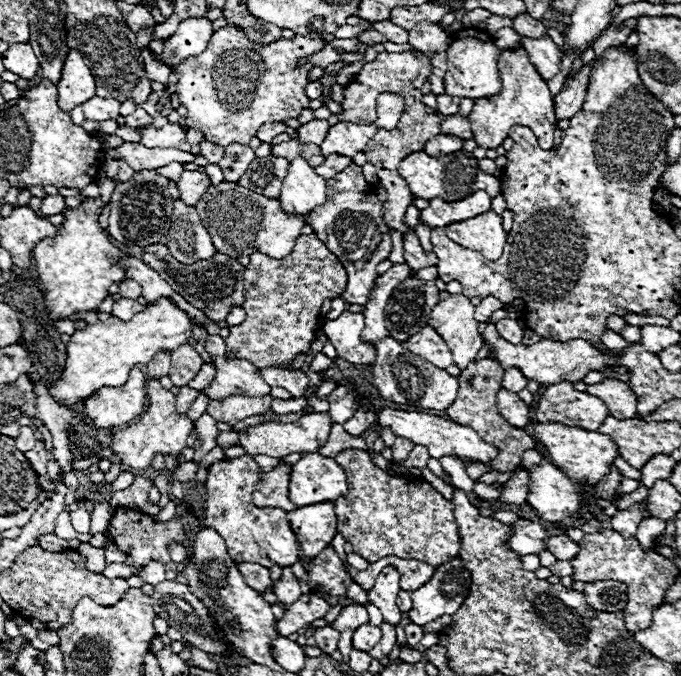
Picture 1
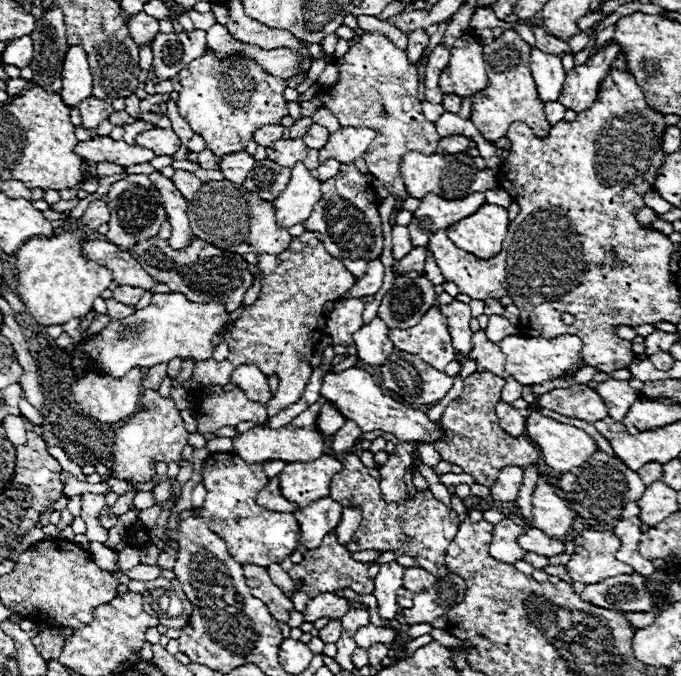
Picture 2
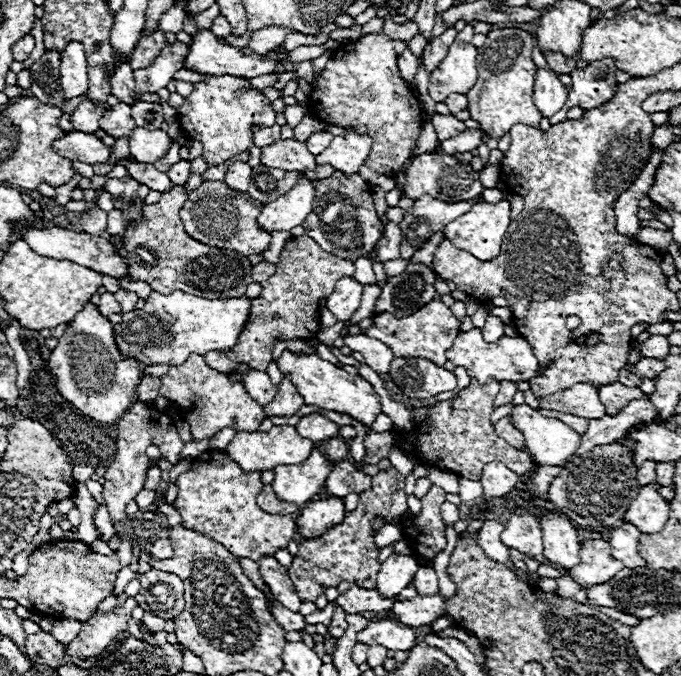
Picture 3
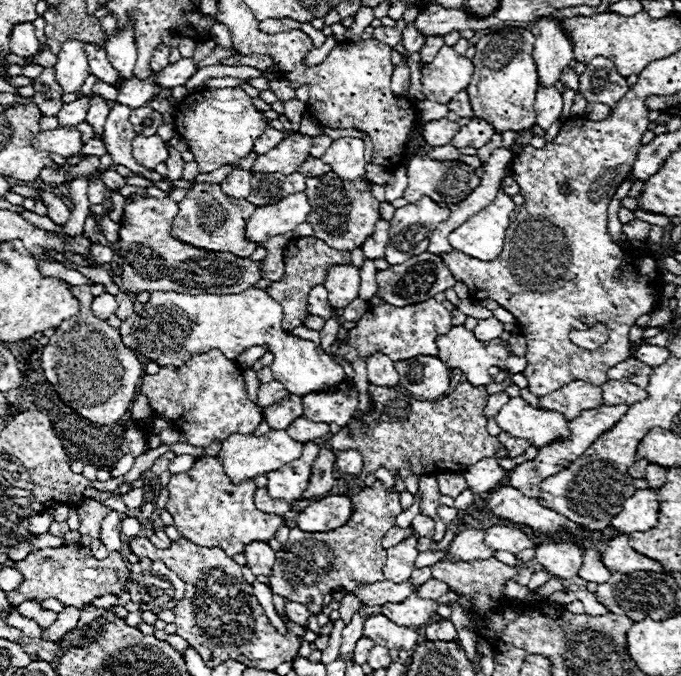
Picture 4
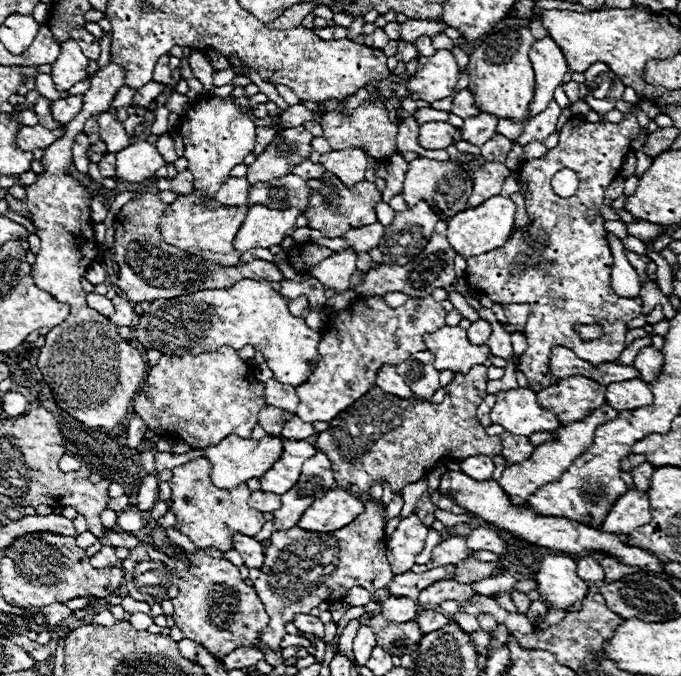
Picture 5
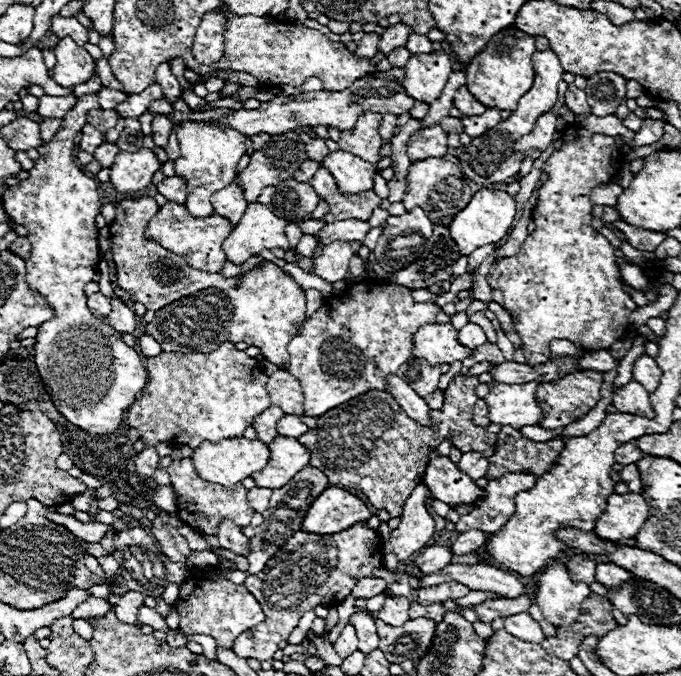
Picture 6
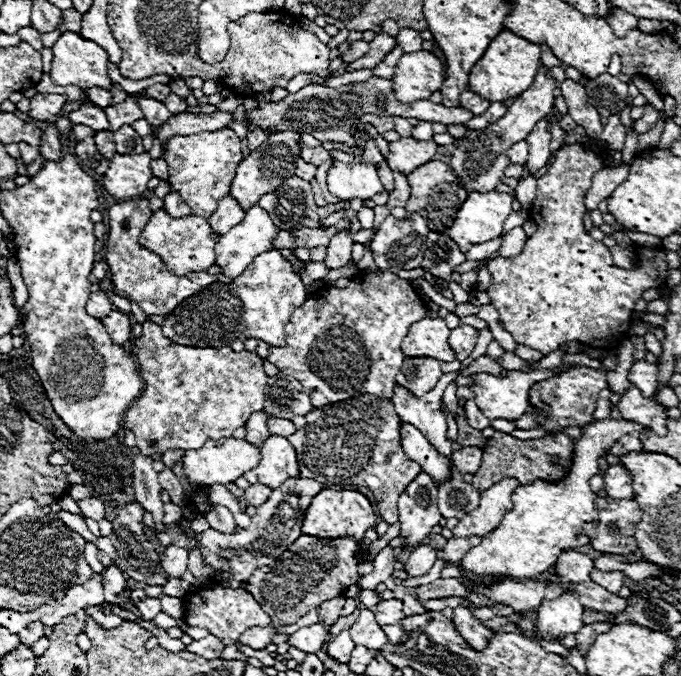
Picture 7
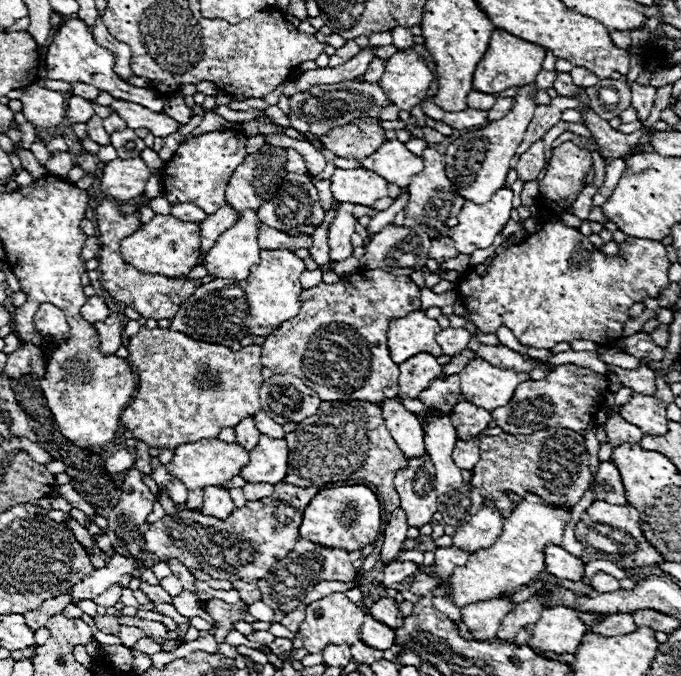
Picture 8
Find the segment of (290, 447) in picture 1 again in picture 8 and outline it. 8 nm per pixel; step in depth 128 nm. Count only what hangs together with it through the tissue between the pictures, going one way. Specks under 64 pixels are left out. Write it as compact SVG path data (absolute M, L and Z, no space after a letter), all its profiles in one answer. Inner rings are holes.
M210 438L210 440L180 444L174 450L172 462L166 464L166 470L170 472L172 478L180 480L186 486L186 490L198 490L198 488L206 488L206 486L220 486L220 484L232 480L232 476L240 474L240 468L246 462L248 462L248 452L244 448L240 448L238 444L224 444L216 438Z

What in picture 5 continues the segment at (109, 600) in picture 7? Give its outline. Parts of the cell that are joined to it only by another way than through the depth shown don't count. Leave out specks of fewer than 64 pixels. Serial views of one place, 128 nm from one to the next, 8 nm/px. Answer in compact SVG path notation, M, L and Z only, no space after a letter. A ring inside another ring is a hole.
M108 546L108 548L98 550L94 556L90 556L90 564L94 564L96 568L104 568L104 566L110 566L110 564L118 564L118 558L114 554L114 548Z

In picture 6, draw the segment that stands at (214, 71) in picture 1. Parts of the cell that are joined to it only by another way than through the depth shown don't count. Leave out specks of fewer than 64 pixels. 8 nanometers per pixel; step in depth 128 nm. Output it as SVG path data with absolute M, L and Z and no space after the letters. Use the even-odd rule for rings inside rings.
M192 120L184 122L178 128L176 136L180 144L180 156L174 160L174 170L176 176L186 180L186 210L192 216L206 218L214 212L210 196L236 180L236 164L246 154L246 138L244 134L226 126L214 126L208 122L202 124Z

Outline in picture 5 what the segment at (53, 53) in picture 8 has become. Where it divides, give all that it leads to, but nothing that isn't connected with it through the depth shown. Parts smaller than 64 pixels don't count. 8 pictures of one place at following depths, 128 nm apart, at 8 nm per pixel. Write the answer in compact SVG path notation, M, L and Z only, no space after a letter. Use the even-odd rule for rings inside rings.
M74 40L60 44L60 56L52 64L52 78L58 92L70 90L74 84L86 80L88 76L88 58L82 54L80 46ZM168 132L160 134L158 140L156 140L156 148L158 152L162 152L162 156L166 156L166 162L176 162L178 156L174 152L174 142L172 142L172 136Z

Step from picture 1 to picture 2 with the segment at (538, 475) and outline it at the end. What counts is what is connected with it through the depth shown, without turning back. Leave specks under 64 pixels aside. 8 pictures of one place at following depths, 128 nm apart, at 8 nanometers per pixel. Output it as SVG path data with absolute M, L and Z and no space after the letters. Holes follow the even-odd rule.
M540 478L532 496L532 518L534 524L546 532L548 536L556 536L556 540L568 542L570 530L574 522L574 512L566 506L564 498L558 496L556 486L548 482L548 478Z

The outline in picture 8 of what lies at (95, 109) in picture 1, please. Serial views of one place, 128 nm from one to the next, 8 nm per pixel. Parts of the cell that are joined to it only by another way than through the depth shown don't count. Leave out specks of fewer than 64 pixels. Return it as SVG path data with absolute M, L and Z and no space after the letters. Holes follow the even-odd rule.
M38 82L22 90L22 114L28 122L42 128L52 128L62 124L66 116L66 100L60 92L42 88Z

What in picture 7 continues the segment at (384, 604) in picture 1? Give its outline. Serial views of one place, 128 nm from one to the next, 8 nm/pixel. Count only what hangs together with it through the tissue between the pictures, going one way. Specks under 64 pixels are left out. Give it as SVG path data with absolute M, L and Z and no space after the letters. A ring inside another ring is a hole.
M420 472L414 482L398 498L400 536L408 538L408 546L420 544L442 518L436 506L438 488L426 472Z

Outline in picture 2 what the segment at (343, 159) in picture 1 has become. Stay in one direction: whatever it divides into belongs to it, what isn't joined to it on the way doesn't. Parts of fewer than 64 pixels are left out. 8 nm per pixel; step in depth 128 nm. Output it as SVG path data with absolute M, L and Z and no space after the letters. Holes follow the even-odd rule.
M326 160L326 162L322 162L316 170L312 170L310 174L316 178L316 180L330 180L330 178L334 178L336 176L336 172L338 172L338 168L340 168L340 164L336 162L336 160Z

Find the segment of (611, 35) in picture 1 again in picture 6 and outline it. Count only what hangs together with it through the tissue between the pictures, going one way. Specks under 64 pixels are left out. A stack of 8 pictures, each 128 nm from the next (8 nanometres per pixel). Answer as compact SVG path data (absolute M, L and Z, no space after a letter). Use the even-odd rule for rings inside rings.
M598 72L588 78L588 86L584 88L586 96L590 96L588 104L594 116L614 114L618 104L626 98L626 80L614 72Z

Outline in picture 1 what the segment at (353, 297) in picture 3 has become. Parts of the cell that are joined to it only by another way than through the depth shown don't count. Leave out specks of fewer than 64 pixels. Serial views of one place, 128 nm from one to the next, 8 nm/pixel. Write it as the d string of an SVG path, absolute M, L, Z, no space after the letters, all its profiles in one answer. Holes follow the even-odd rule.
M344 310L336 320L326 320L322 332L334 344L340 358L354 364L372 364L376 358L374 346L364 346L360 334L364 330L364 314Z

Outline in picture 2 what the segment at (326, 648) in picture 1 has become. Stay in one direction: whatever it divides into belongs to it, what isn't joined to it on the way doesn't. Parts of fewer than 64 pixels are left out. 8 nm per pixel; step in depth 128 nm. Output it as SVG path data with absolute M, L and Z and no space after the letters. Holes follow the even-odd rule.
M330 618L330 622L320 630L318 638L322 642L338 642L338 638L342 636L342 624L340 624L340 618Z

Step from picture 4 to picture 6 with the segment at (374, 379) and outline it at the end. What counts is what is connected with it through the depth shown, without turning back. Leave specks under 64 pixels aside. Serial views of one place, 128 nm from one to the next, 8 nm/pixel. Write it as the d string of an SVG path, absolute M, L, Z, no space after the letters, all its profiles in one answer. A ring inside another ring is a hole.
M396 374L386 378L386 390L390 392L390 396L394 396L394 400L398 400L398 404L402 406L402 410L412 418L418 420L418 424L432 428L432 420L430 420L430 406L426 404L424 398L420 398L404 380L400 380Z

